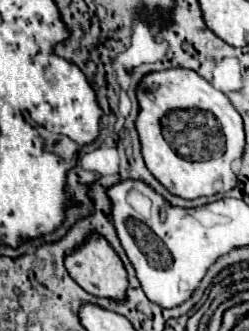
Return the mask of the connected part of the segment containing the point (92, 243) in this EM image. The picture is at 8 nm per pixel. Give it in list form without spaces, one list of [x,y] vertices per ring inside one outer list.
[[[93,234],[85,244],[77,248],[77,252],[69,254],[65,258],[65,268],[71,274],[71,278],[89,294],[97,298],[111,298],[115,302],[125,302],[125,292],[127,292],[127,282],[129,282],[127,270],[121,258],[117,256],[117,252],[111,248],[111,244],[103,236]]]

